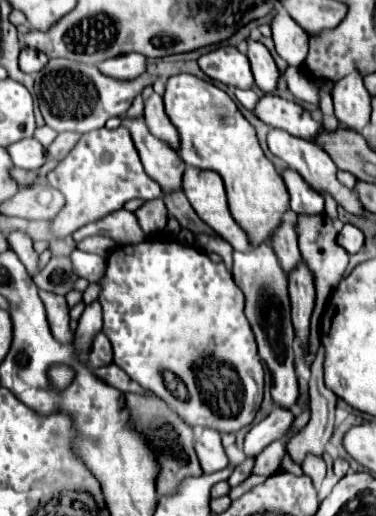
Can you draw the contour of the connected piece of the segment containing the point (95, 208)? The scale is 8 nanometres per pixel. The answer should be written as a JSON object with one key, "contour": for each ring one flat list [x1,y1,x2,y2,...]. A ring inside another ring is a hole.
{"contour":[[122,125,114,131,108,131,104,127,100,131,90,131,88,135,82,135,76,147,66,155,66,159,60,161,46,175,46,181,66,197,66,205,50,221,50,235,54,239,64,239,82,225,122,209,124,203,130,199,138,197,150,201,162,197,162,187,146,175,138,151]]}

